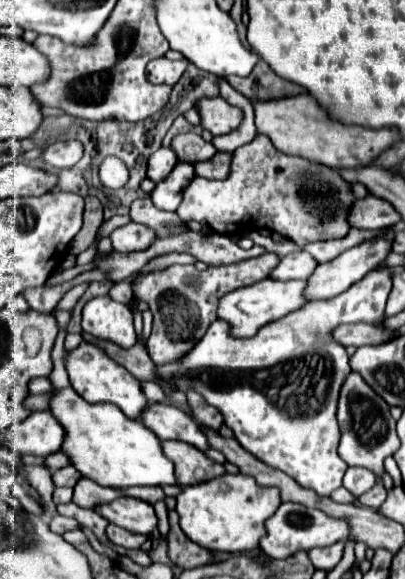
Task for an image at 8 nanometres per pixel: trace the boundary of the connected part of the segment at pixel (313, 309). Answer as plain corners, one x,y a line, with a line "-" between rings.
371,270
365,278
361,278
361,282
353,284
339,296
321,302
307,302
303,308
265,324
251,338
229,338
229,326
215,320
207,328
207,334
201,338
201,342
197,342
181,358
157,366
155,374
161,382
165,382
165,386
181,392
189,392
191,388
201,394
209,406
223,414
225,424
233,430
237,442
255,458
283,470
299,486
315,490
319,496
331,496
337,488
343,486
343,474
347,470
345,460
341,460
337,454
339,426
335,410
341,382
345,380
345,374
349,374
351,366
345,348
333,342
329,334
339,324
381,320
389,290
389,270

